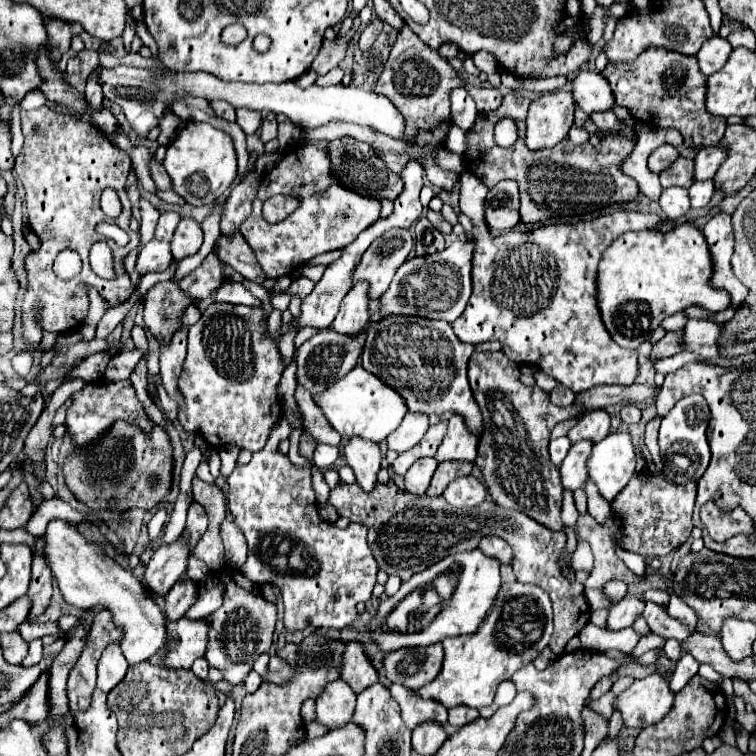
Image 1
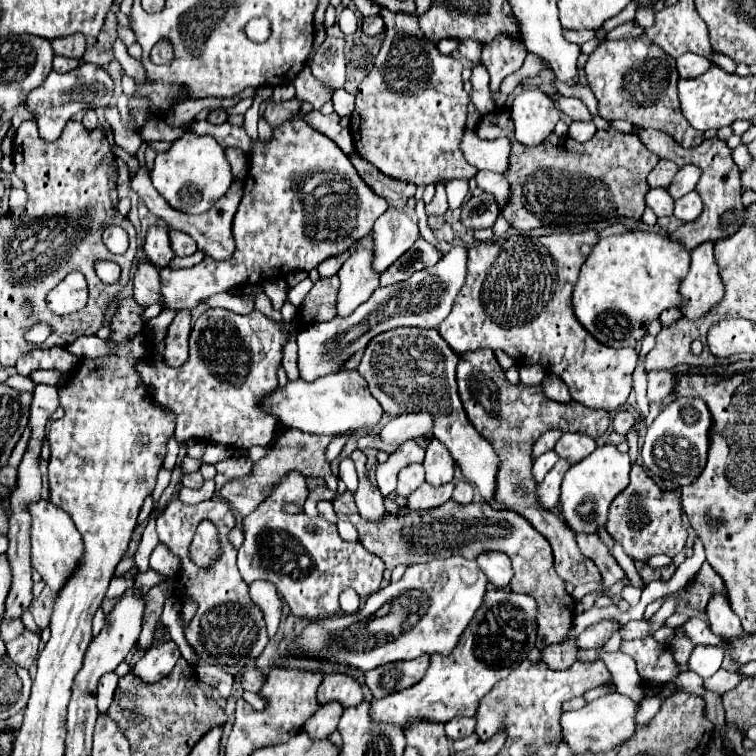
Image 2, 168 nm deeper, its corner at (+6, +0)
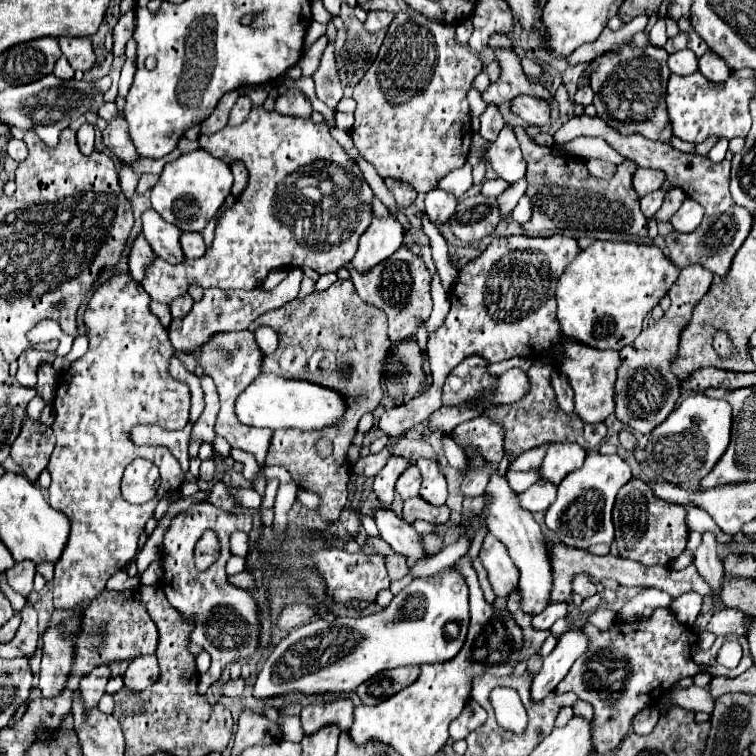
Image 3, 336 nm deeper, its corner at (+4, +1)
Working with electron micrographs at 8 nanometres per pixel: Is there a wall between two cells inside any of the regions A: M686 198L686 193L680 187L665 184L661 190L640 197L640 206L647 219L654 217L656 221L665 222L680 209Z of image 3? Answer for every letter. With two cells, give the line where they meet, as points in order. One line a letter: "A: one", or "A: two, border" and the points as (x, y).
A: two, border (668, 184), (664, 192), (663, 202), (654, 216)

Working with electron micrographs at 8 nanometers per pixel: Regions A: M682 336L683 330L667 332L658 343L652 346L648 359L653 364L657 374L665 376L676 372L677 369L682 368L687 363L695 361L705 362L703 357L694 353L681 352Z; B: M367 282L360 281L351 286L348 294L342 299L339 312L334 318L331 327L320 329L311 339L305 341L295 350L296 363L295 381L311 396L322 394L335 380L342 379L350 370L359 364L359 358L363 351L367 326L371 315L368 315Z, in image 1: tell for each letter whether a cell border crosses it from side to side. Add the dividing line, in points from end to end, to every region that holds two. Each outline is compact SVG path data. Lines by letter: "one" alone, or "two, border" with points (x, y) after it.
A: two, border (680, 352), (678, 351), (671, 356), (660, 358), (654, 364)
B: two, border (330, 328), (342, 334), (353, 336), (361, 334), (365, 328)

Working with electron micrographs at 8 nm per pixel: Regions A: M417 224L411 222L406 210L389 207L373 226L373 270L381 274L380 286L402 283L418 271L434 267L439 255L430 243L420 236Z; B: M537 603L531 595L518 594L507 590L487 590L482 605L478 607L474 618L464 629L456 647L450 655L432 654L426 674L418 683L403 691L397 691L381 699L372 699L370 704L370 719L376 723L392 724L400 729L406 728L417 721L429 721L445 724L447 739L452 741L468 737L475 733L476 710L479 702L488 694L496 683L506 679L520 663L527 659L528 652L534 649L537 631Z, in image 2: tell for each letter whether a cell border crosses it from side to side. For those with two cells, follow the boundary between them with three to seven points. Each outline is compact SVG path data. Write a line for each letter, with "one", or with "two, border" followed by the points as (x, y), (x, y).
A: two, border (420, 237), (401, 255), (382, 274)
B: two, border (474, 717), (454, 717), (445, 724)

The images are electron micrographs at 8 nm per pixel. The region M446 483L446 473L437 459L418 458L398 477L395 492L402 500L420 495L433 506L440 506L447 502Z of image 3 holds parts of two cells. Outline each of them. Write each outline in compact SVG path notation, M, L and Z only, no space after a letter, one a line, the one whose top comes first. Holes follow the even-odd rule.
M418 458L415 465L420 469L422 485L419 495L433 506L445 505L447 502L446 473L441 469L437 459Z
M411 463L409 468L406 468L402 475L398 477L395 485L395 492L401 496L402 500L406 500L415 495L419 495L422 485L422 476L420 469L415 463Z

